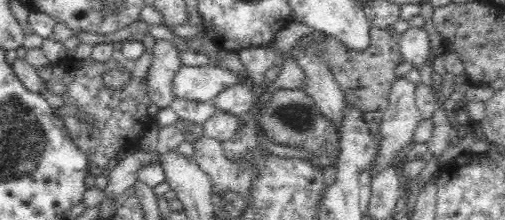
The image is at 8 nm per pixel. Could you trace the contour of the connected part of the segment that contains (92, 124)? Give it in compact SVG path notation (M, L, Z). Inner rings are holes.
M150 33L136 34L133 41L141 42L144 50L136 59L128 59L121 52L123 41L114 42L114 53L108 61L99 63L92 58L75 59L68 57L52 63L52 76L46 86L51 94L62 99L63 105L55 108L54 114L63 119L67 135L71 138L88 160L91 174L105 175L109 160L115 159L117 152L137 147L141 132L149 130L155 121L147 114L151 103L148 96L147 76L152 61L152 48L155 38ZM117 71L118 76L126 78L129 83L121 89L105 85L103 76L107 72Z

